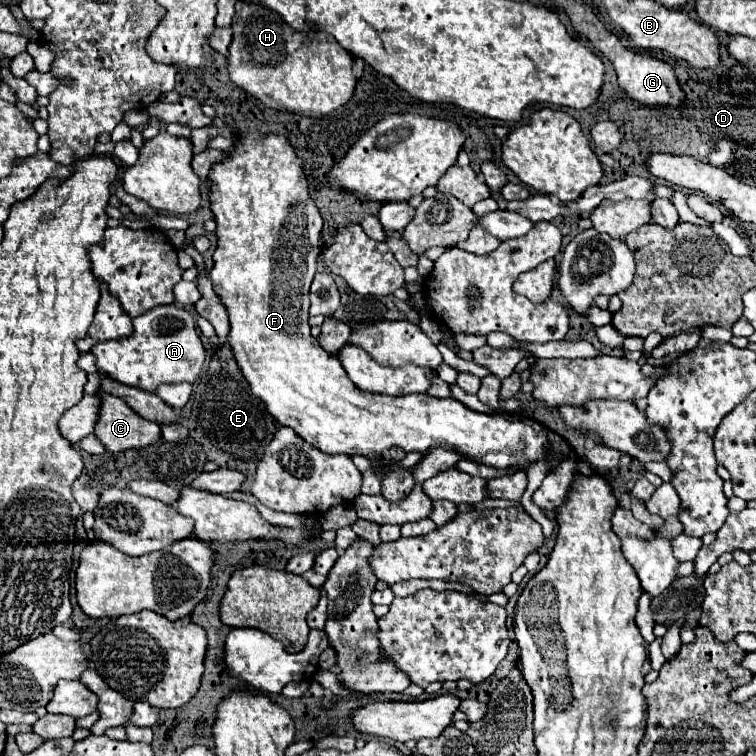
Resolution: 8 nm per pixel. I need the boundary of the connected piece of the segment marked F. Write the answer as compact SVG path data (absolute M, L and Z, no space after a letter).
M258 130L252 132L244 132L240 134L236 146L228 152L228 156L222 162L216 162L208 174L208 190L210 190L210 210L214 214L214 220L218 224L216 236L218 236L218 246L214 252L214 268L210 270L208 278L212 282L212 288L216 292L216 296L220 298L220 302L224 304L228 316L230 316L230 334L228 334L228 342L230 348L234 352L234 358L244 374L244 378L250 384L250 390L266 404L266 410L270 412L270 416L280 422L282 426L292 428L298 436L302 436L306 442L310 442L312 446L316 446L318 450L326 452L326 454L346 454L346 456L368 456L372 460L378 460L382 456L382 452L386 452L392 446L400 446L406 452L428 452L430 448L452 448L456 452L460 452L464 458L472 458L480 464L488 464L492 468L514 468L514 466L524 466L528 468L530 464L538 462L544 454L542 446L548 438L546 432L536 432L532 426L524 424L522 420L508 420L502 414L480 414L474 412L470 408L466 408L462 402L454 400L454 398L432 398L428 394L408 394L408 396L386 396L386 394L372 394L372 392L364 392L360 388L356 388L352 384L352 380L348 378L346 370L342 368L340 360L332 354L328 354L324 348L320 348L318 340L312 338L310 334L310 326L308 326L308 318L310 318L310 302L308 302L308 290L312 284L312 278L316 274L316 264L320 258L320 232L322 232L322 216L320 210L316 208L314 200L308 194L308 180L302 168L302 160L296 156L296 150L290 146L288 140L284 140L282 134L262 134Z

